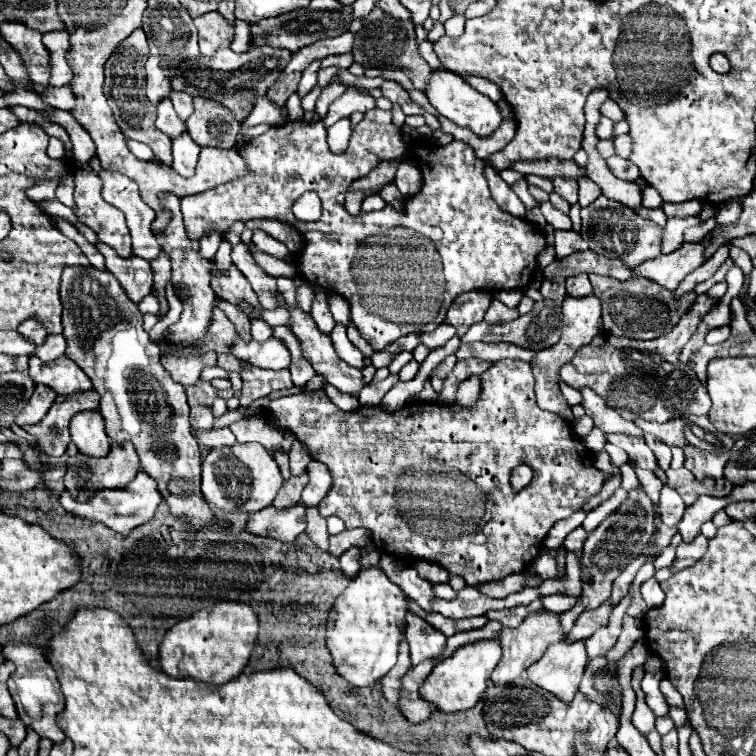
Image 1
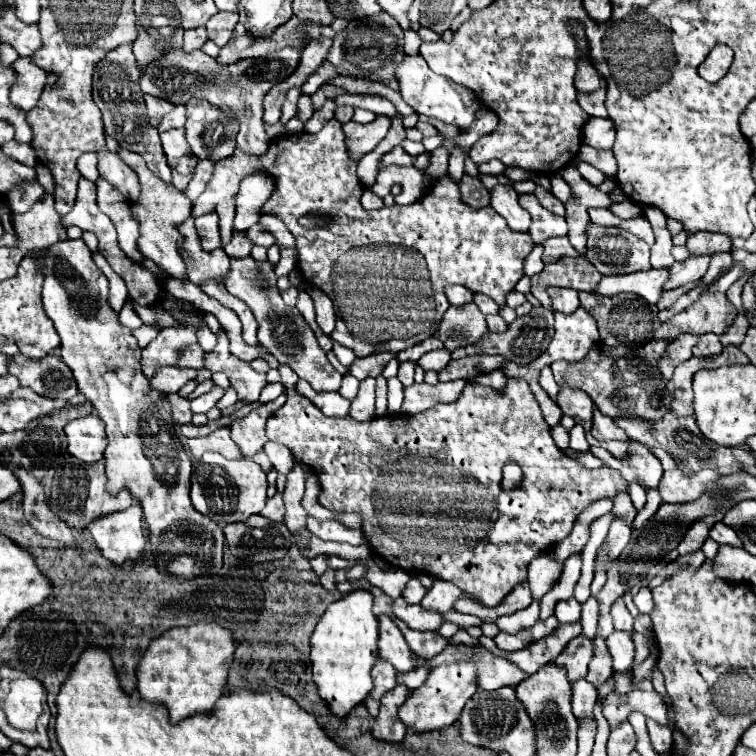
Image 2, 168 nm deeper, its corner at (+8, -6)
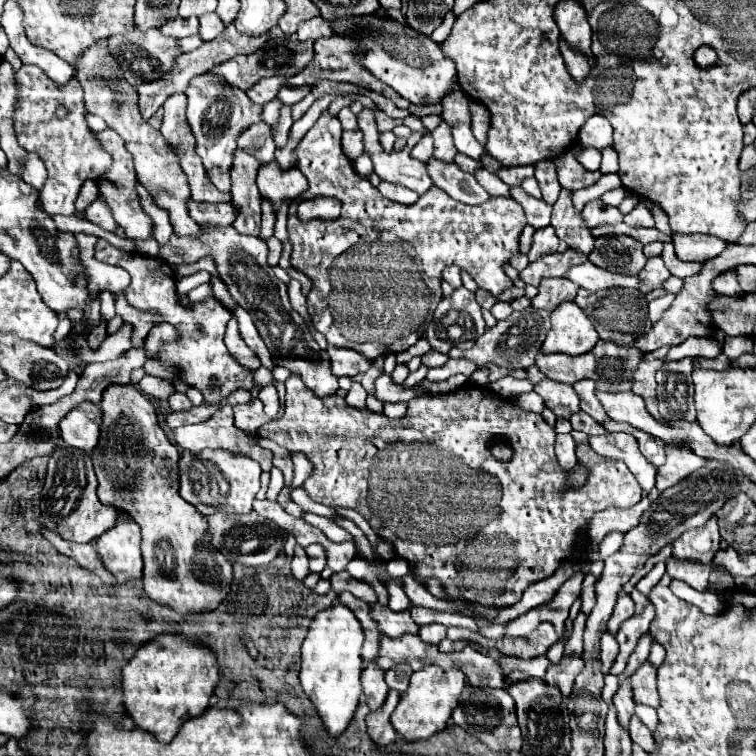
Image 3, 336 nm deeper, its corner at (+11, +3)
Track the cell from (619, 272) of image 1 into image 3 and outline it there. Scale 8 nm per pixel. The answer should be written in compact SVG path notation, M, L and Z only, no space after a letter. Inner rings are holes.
M567 250L567 252L559 252L559 254L547 254L545 258L539 258L535 262L531 262L525 270L519 272L519 278L525 284L533 284L539 286L541 278L563 278L565 272L575 266L575 264L583 264L587 260L585 254L577 252L577 250Z

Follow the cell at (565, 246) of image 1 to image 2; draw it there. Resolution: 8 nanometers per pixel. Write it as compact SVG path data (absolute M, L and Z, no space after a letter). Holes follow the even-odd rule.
M566 237L546 239L542 243L542 247L544 247L544 255L542 255L544 263L554 261L554 259L562 259L562 257L576 257L576 251L572 251L572 245L568 243Z

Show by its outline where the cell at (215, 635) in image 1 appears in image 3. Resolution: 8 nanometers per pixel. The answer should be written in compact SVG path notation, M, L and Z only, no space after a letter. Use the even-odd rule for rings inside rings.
M159 634L159 638L153 638L153 642L145 642L145 646L139 646L135 656L123 668L125 710L131 714L137 726L151 732L159 742L169 742L187 718L199 716L209 706L209 698L213 696L217 682L217 656L207 650L207 646L197 646L197 642L185 642L183 634Z

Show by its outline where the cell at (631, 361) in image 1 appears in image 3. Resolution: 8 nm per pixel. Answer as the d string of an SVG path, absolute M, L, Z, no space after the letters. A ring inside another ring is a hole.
M599 340L593 350L581 354L581 356L567 356L567 354L551 354L543 356L537 354L537 366L541 372L547 374L547 378L555 382L565 382L565 384L575 384L579 380L591 378L597 384L597 390L601 392L627 392L633 388L633 374L641 362L641 352L635 346L619 346L615 342L605 342Z

